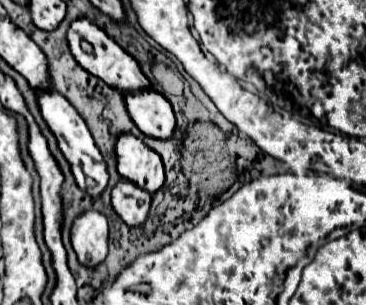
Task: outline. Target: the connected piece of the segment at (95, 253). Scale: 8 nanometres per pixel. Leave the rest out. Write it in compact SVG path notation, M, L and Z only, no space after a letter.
M85 211L71 225L71 245L85 267L99 265L107 255L107 219L99 211Z

